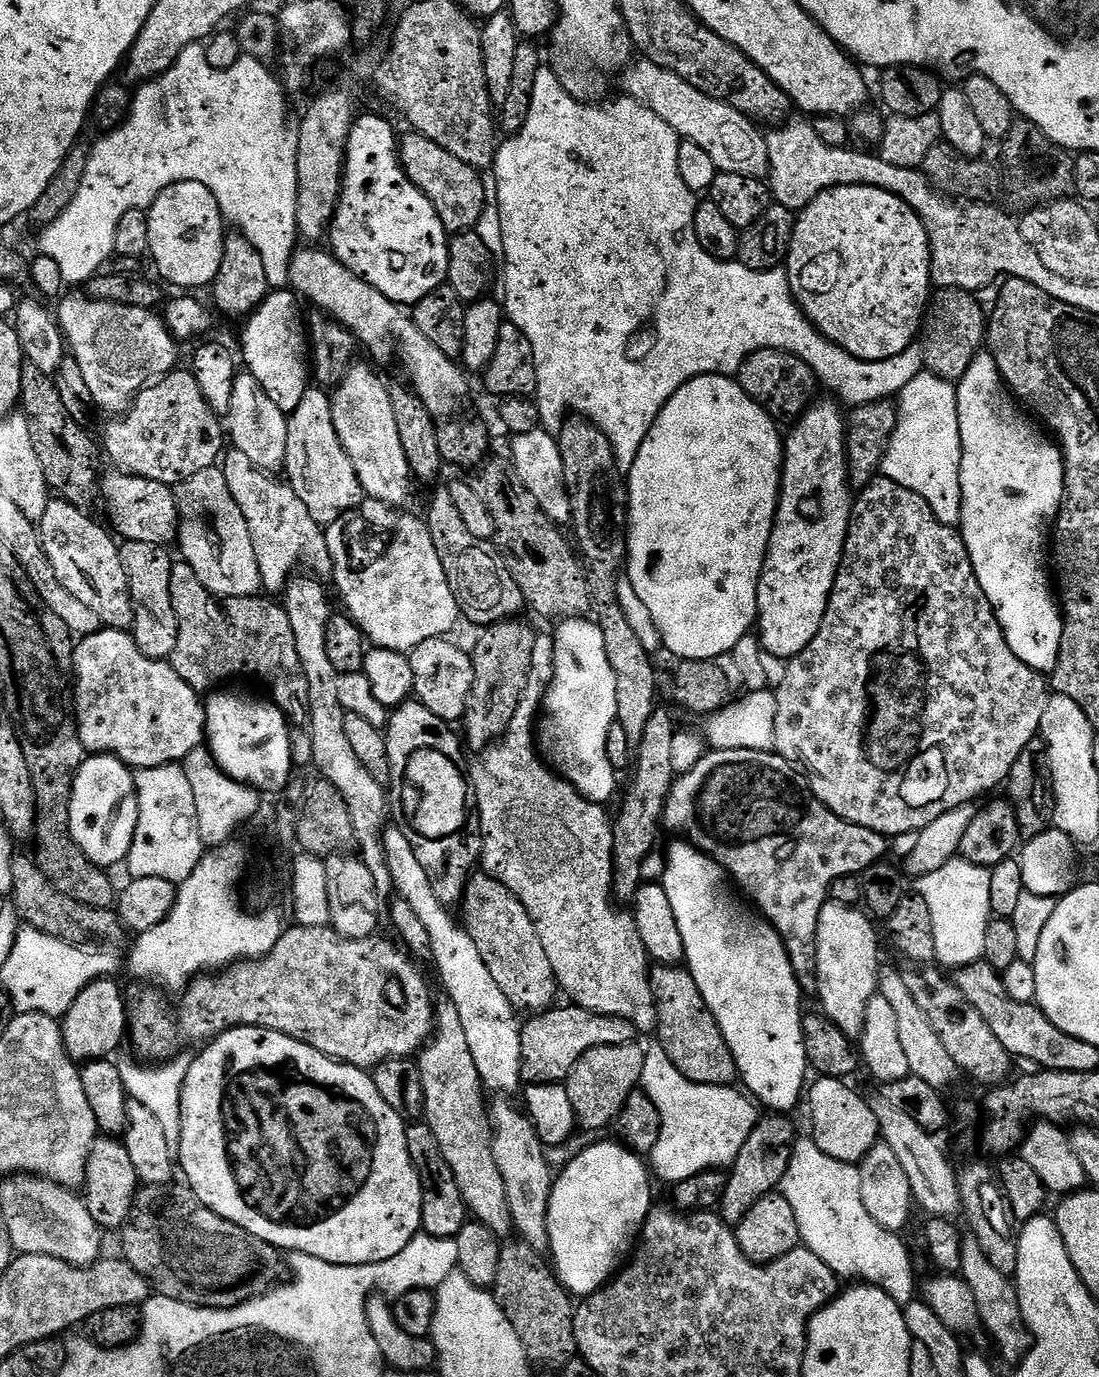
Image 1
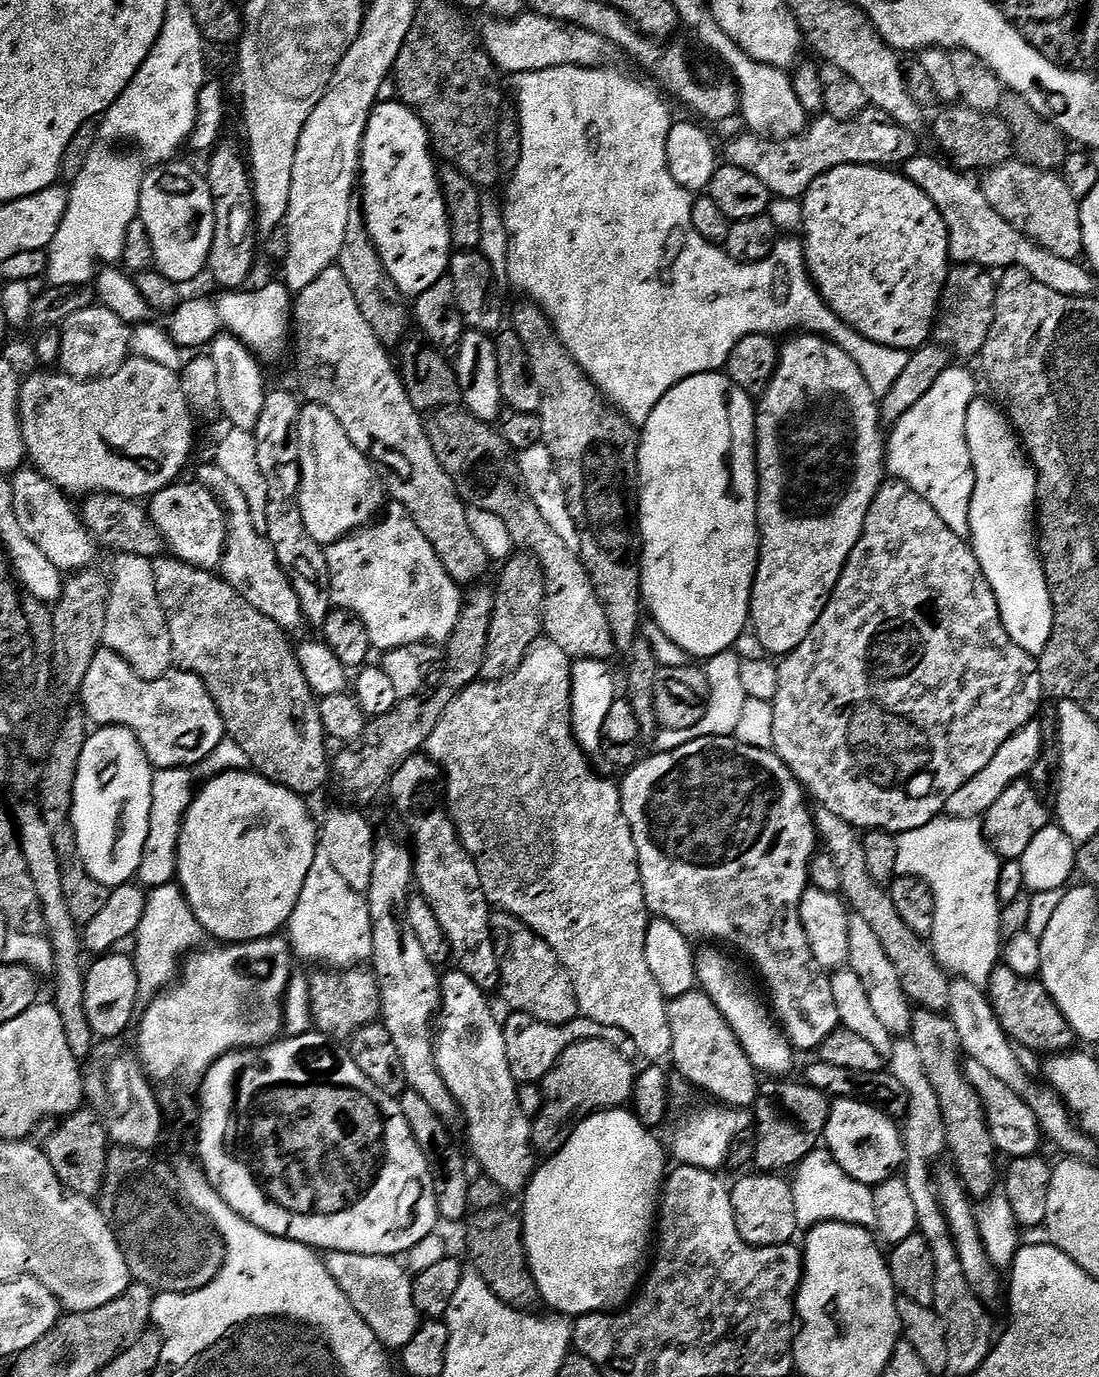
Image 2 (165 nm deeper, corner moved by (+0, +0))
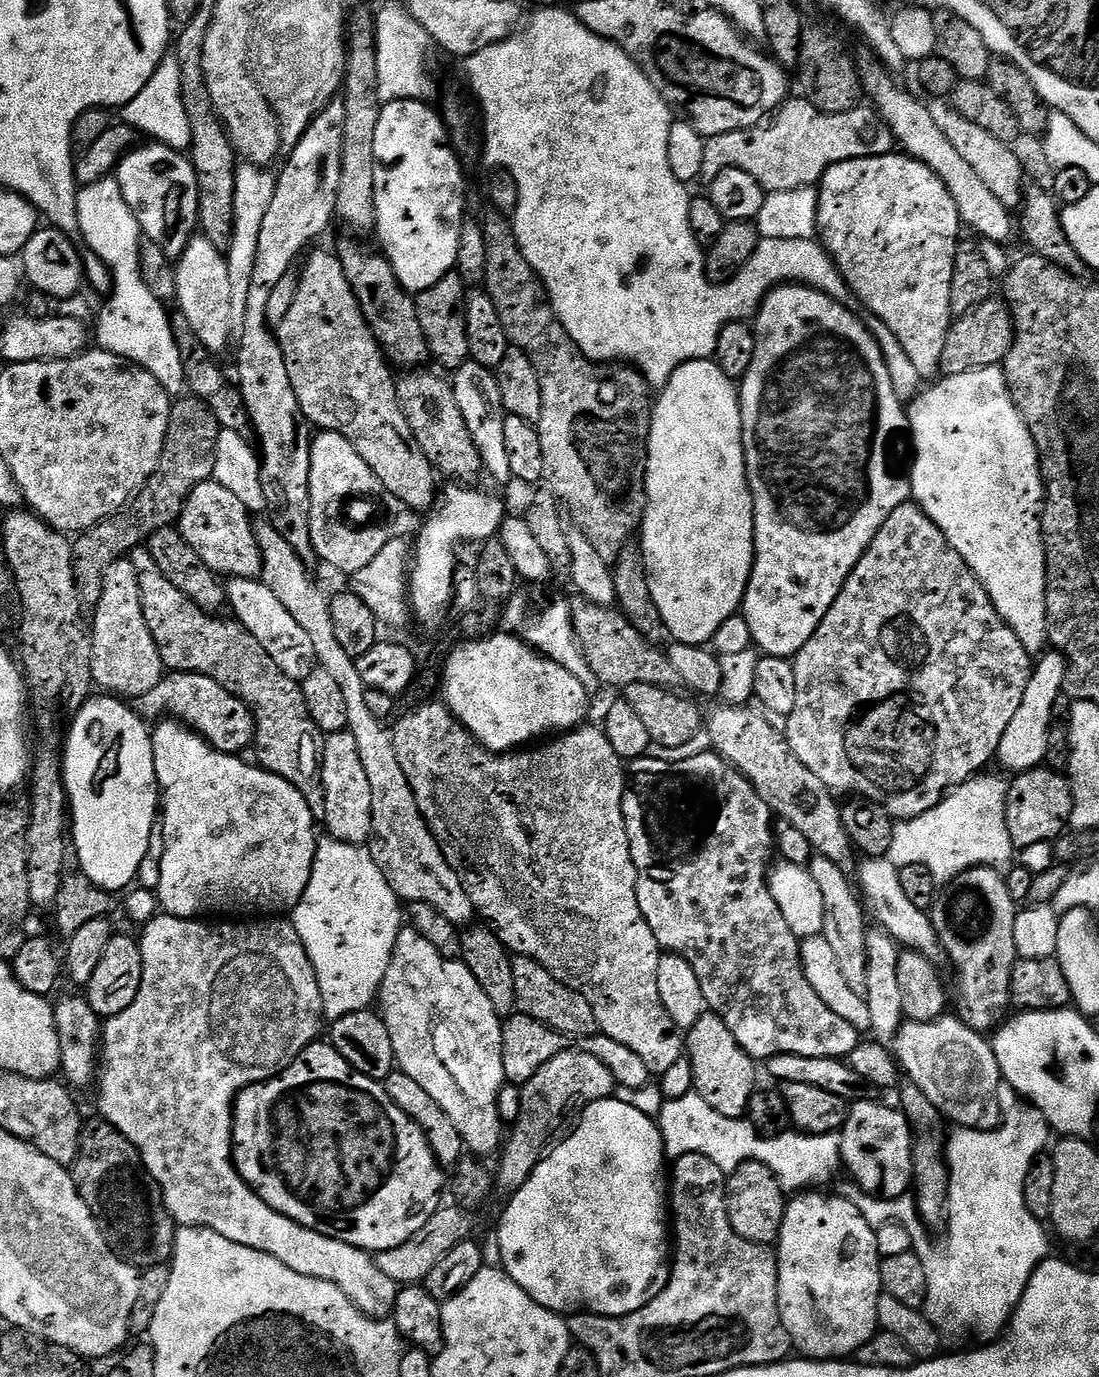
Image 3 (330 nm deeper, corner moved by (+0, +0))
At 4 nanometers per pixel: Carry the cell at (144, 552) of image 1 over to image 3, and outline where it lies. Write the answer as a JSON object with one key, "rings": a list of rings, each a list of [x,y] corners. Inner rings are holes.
{"rings":[[[120,559],[110,566],[94,611],[96,617],[90,620],[93,685],[117,698],[135,698],[154,690],[154,686],[158,686],[158,682],[164,679],[166,669],[158,646],[150,634],[150,626],[146,626],[146,618],[142,614],[142,594],[138,590],[138,574],[131,559]]]}

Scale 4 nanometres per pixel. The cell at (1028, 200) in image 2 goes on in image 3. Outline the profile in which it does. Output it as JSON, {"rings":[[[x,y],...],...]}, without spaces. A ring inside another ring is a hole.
{"rings":[[[933,99],[928,104],[928,109],[938,125],[938,130],[942,130],[946,138],[950,138],[950,142],[958,149],[958,154],[962,154],[968,165],[982,177],[982,182],[986,182],[989,190],[998,197],[998,202],[1002,202],[1002,206],[1009,210],[1019,209],[1026,191],[1026,183],[1024,184],[1024,168],[1012,149],[1015,147],[1011,143],[994,138],[994,134],[982,130],[982,126],[978,126],[970,118],[964,118],[947,99]]]}

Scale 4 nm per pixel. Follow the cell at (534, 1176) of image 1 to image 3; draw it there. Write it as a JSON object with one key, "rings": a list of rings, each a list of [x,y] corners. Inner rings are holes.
{"rings":[[[401,927],[386,978],[380,987],[378,1011],[384,1017],[386,1030],[390,1030],[399,1071],[410,1074],[410,1078],[421,1084],[426,1094],[446,1110],[450,1122],[454,1122],[458,1134],[462,1134],[469,1153],[480,1158],[493,1155],[501,1147],[506,1132],[499,1114],[499,1092],[506,1083],[502,1066],[504,1025],[490,998],[486,998],[486,990],[478,986],[478,978],[470,974],[463,959],[447,960],[426,942],[426,938],[422,938],[422,934],[418,934],[418,930]]]}

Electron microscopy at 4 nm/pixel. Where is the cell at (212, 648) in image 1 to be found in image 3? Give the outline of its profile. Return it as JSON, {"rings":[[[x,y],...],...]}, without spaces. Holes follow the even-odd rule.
{"rings":[[[139,546],[130,553],[130,559],[134,570],[138,574],[138,590],[142,594],[142,614],[146,618],[146,626],[150,626],[150,634],[160,651],[160,657],[165,669],[172,672],[193,672],[202,674],[206,678],[214,678],[218,686],[230,690],[242,702],[248,704],[252,711],[252,717],[256,719],[256,738],[254,745],[258,750],[260,767],[265,772],[273,772],[281,776],[286,782],[290,782],[306,798],[306,802],[312,811],[313,821],[323,821],[326,814],[326,794],[320,777],[320,753],[322,751],[322,733],[320,727],[310,718],[310,710],[306,710],[306,698],[302,694],[300,684],[292,681],[278,670],[277,663],[266,654],[265,647],[258,642],[250,630],[246,630],[243,624],[235,618],[219,620],[216,614],[203,612],[197,604],[190,602],[162,570],[158,570],[158,562],[154,562],[147,547]]]}

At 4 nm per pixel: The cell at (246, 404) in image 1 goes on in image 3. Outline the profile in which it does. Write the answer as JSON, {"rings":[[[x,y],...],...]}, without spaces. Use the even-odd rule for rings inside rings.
{"rings":[[[203,234],[193,235],[192,241],[186,246],[186,250],[175,261],[176,281],[178,290],[176,291],[175,303],[179,311],[184,312],[190,321],[191,329],[198,334],[198,339],[206,345],[213,354],[219,354],[228,344],[228,339],[233,339],[234,328],[232,332],[232,311],[234,305],[230,298],[230,270],[225,253],[214,246]]]}

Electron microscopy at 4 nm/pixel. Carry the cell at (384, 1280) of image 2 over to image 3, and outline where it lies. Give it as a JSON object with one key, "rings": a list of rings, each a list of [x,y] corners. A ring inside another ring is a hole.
{"rings":[[[157,914],[152,920],[149,920],[147,924],[143,925],[141,934],[139,933],[138,939],[140,942],[140,949],[142,950],[142,962],[144,963],[144,969],[142,970],[142,986],[138,990],[138,998],[134,998],[134,1002],[130,1002],[130,1006],[126,1006],[126,1010],[122,1010],[122,1014],[117,1016],[109,1016],[103,1021],[102,1024],[102,1063],[98,1069],[98,1084],[100,1080],[100,1112],[105,1121],[109,1124],[113,1124],[117,1130],[119,1130],[126,1139],[131,1142],[133,1146],[138,1150],[138,1154],[142,1158],[142,1162],[146,1166],[146,1170],[154,1178],[154,1182],[160,1188],[160,1193],[164,1199],[164,1204],[168,1208],[169,1214],[176,1219],[177,1225],[185,1228],[209,1228],[214,1230],[218,1234],[222,1234],[222,1238],[230,1238],[230,1242],[238,1242],[238,1246],[250,1246],[250,1250],[258,1250],[259,1252],[265,1252],[270,1254],[274,1258],[278,1258],[278,1262],[282,1262],[282,1266],[290,1266],[290,1270],[294,1270],[298,1274],[306,1274],[307,1276],[313,1276],[319,1280],[325,1280],[330,1282],[334,1286],[338,1286],[342,1290],[342,1294],[346,1294],[346,1298],[350,1298],[350,1302],[354,1302],[354,1306],[360,1312],[363,1312],[365,1316],[371,1316],[374,1320],[383,1320],[391,1317],[396,1310],[396,1294],[398,1286],[394,1282],[394,1278],[390,1278],[390,1274],[384,1274],[382,1270],[376,1265],[375,1259],[369,1253],[365,1252],[363,1248],[355,1248],[350,1246],[346,1242],[341,1240],[335,1240],[330,1238],[326,1234],[318,1234],[318,1230],[310,1230],[306,1226],[302,1226],[298,1222],[294,1222],[290,1218],[286,1218],[282,1214],[278,1214],[278,1210],[274,1210],[270,1206],[266,1206],[266,1202],[262,1202],[262,1198],[258,1198],[258,1194],[252,1189],[249,1184],[238,1174],[236,1165],[232,1163],[232,1110],[236,1107],[236,1096],[244,1088],[249,1088],[251,1084],[260,1084],[264,1080],[272,1080],[282,1070],[286,1070],[291,1064],[296,1061],[302,1054],[302,1050],[306,1050],[306,1046],[317,1043],[318,1037],[316,1036],[320,1032],[320,1027],[325,1027],[326,1017],[324,1014],[324,1007],[322,1006],[322,993],[318,990],[318,978],[316,977],[316,969],[311,964],[310,958],[307,956],[306,946],[303,945],[302,938],[299,937],[298,930],[292,924],[291,919],[288,918],[256,918],[253,924],[204,924],[203,919],[197,918],[195,920],[183,920],[177,916],[170,916],[167,914]]]}

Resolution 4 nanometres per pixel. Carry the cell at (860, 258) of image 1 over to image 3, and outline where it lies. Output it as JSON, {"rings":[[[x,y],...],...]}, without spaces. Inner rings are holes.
{"rings":[[[893,154],[838,162],[834,166],[830,166],[830,170],[826,170],[826,174],[820,179],[818,191],[820,194],[818,198],[818,222],[816,223],[818,239],[825,250],[832,255],[832,261],[838,266],[845,285],[851,290],[851,293],[853,290],[857,298],[869,308],[867,311],[871,315],[882,318],[882,322],[886,322],[889,337],[900,343],[905,358],[912,363],[912,368],[918,375],[939,377],[941,375],[942,350],[946,350],[948,329],[951,328],[954,319],[950,306],[950,282],[954,278],[956,246],[962,236],[958,206],[954,206],[954,198],[950,198],[950,190],[946,190],[942,178],[938,178],[938,174],[934,174],[934,170],[930,170],[930,166],[926,166],[907,154]]]}

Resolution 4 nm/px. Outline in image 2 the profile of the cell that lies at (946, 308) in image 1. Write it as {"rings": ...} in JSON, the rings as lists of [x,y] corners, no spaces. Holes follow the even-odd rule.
{"rings":[[[957,264],[949,267],[948,277],[940,295],[940,307],[936,314],[934,325],[934,340],[943,348],[947,348],[953,357],[972,356],[979,357],[980,351],[986,346],[986,338],[990,338],[990,326],[994,322],[996,313],[996,286],[997,281],[992,280],[993,273],[977,264]]]}

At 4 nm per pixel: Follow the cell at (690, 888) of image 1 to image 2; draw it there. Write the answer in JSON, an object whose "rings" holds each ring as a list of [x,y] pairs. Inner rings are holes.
{"rings":[[[708,946],[696,958],[696,978],[699,987],[707,992],[709,998],[718,1006],[718,1010],[726,1018],[726,1022],[734,1030],[742,1050],[746,1050],[746,1058],[755,1066],[757,1073],[767,1074],[772,1078],[780,1078],[792,1068],[794,1049],[784,1037],[778,1027],[769,1005],[763,999],[759,1000],[752,992],[743,992],[740,989],[740,980],[732,969],[732,964],[723,956],[721,949]],[[720,951],[720,952],[719,952]],[[764,1003],[764,1004],[763,1004]],[[768,1072],[768,1073],[764,1073]]]}

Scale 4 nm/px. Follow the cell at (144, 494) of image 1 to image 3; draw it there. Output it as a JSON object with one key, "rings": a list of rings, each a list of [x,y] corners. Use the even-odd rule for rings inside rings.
{"rings":[[[206,480],[189,494],[178,527],[182,538],[186,538],[190,546],[194,546],[194,551],[200,555],[202,562],[206,562],[206,566],[210,566],[210,570],[221,577],[255,580],[263,573],[264,563],[253,517],[248,508],[238,502],[238,497],[230,494],[230,490],[226,490],[226,486],[222,486],[217,480]]]}

